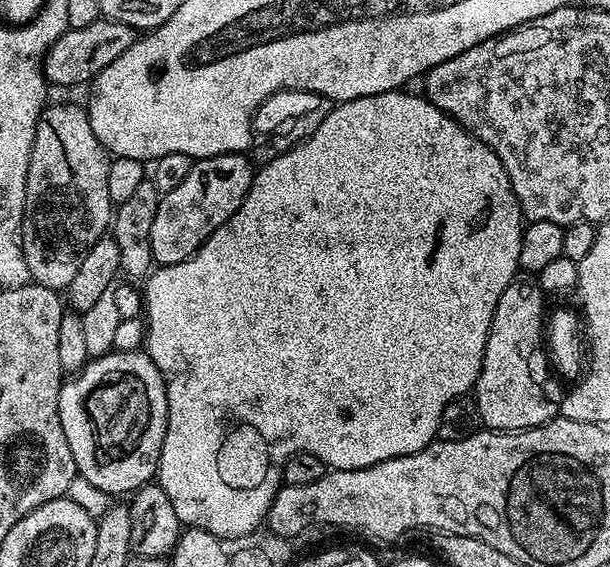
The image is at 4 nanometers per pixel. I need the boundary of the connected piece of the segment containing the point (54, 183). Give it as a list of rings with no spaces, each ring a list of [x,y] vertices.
[[[54,103],[45,106],[44,110],[40,112],[40,120],[34,133],[34,145],[30,153],[30,169],[26,173],[26,201],[28,204],[24,206],[24,220],[22,221],[22,233],[24,234],[22,253],[26,257],[26,269],[30,269],[32,274],[31,282],[41,283],[50,289],[63,292],[78,274],[78,265],[82,265],[82,257],[86,257],[86,253],[98,240],[105,238],[112,222],[114,205],[110,201],[110,189],[106,186],[106,177],[110,174],[110,152],[100,144],[98,137],[94,137],[94,129],[90,125],[87,110],[81,104],[79,107],[76,103]]]

